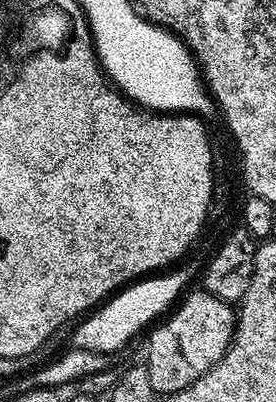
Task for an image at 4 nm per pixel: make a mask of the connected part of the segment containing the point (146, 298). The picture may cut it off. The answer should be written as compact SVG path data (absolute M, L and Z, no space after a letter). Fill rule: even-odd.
M179 267L172 269L177 269L177 271L169 270L167 273L156 273L151 277L133 281L115 292L111 298L99 304L91 313L85 314L75 324L77 327L76 332L72 335L71 346L78 350L93 351L96 354L120 353L120 350L144 326L147 328L149 325L155 324L181 298L180 290L191 281L192 271L188 267ZM168 273L169 275L164 275Z

